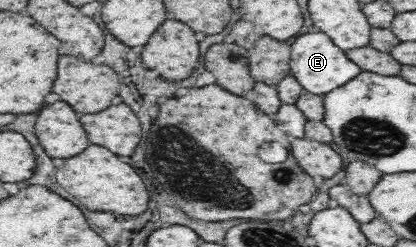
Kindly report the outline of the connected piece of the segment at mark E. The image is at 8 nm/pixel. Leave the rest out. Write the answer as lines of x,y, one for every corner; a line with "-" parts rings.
303,34
296,38
292,44
290,68
291,74
296,76
296,80
303,86
304,90
312,94
326,94
338,86
344,86
348,80
358,76
362,68
358,68
354,62
346,58
346,54
332,44
332,40
324,34

